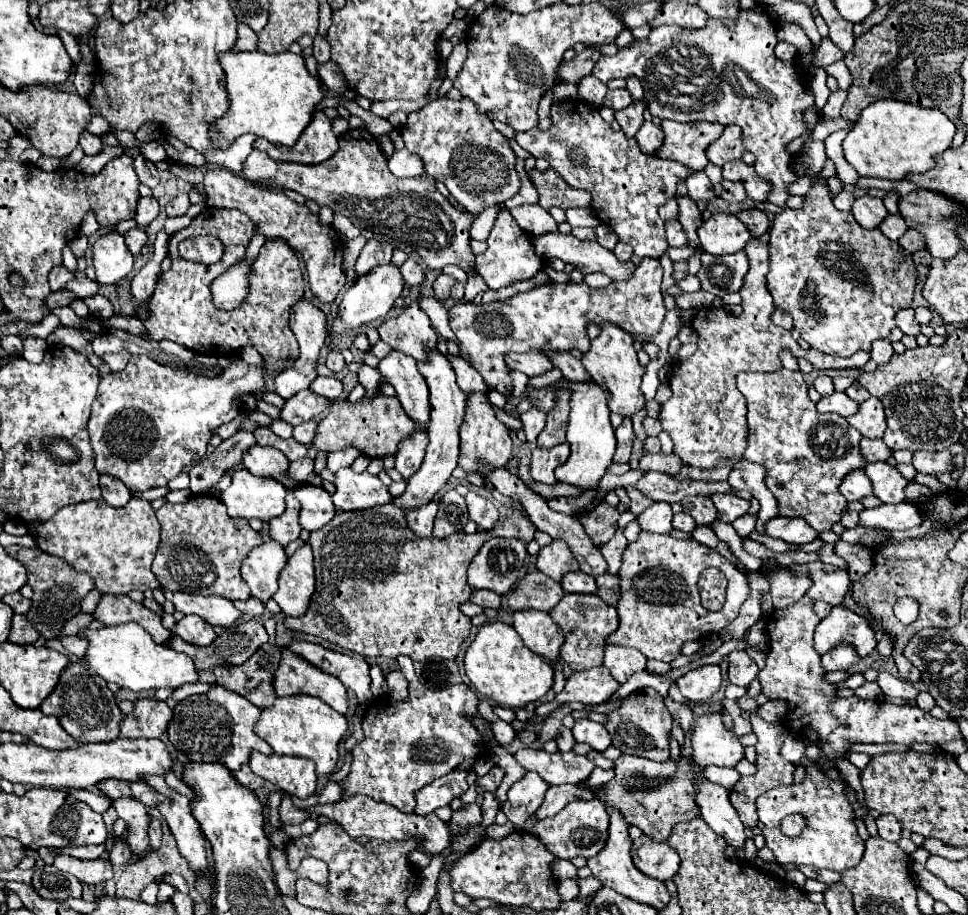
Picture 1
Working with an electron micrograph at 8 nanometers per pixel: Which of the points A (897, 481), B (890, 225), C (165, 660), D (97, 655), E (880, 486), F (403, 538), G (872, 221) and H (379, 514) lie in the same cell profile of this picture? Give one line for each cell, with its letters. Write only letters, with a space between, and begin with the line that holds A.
A E
B
C D
F H
G

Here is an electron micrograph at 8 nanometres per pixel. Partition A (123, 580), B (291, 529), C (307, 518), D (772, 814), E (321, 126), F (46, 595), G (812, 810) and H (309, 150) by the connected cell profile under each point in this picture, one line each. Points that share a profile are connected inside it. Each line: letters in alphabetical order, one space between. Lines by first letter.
A
B
C
D G
E H
F

